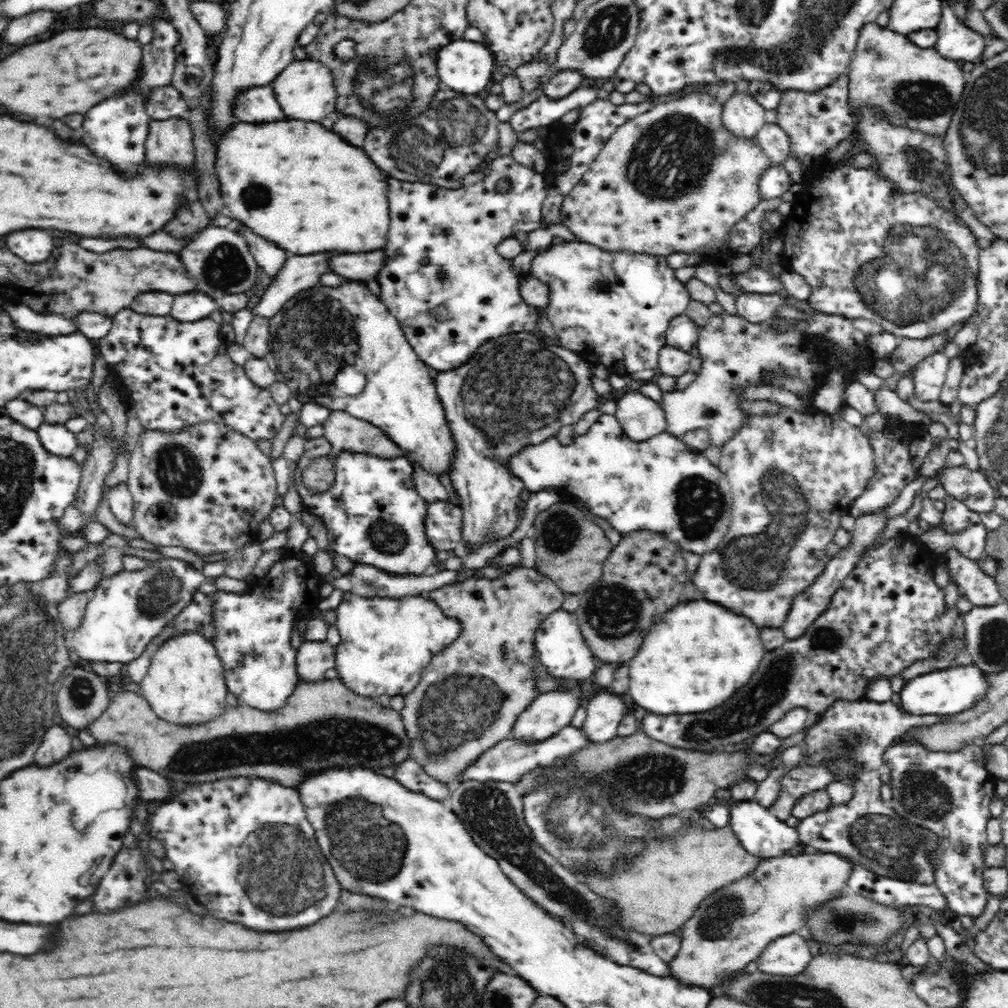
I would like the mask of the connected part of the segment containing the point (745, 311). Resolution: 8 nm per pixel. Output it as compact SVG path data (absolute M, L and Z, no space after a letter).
M738 293L734 295L734 306L736 312L748 321L759 323L771 320L774 314L786 304L784 298L776 293Z

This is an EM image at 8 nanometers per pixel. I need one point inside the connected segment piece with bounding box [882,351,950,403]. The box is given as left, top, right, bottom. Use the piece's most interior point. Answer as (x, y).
(928, 376)

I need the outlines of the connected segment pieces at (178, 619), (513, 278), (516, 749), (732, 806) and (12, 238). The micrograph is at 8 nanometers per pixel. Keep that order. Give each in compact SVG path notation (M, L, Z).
M194 589L189 603L169 623L172 624L172 634L168 634L168 638L196 632L213 643L216 640L214 594L204 594L199 589Z
M502 154L497 156L490 164L490 174L480 182L476 182L473 186L461 187L457 190L444 189L432 184L424 182L407 182L406 180L397 180L394 176L386 176L386 190L388 210L389 210L389 229L388 242L382 249L386 249L386 264L380 272L380 276L376 279L380 285L381 293L378 296L384 303L384 306L399 320L400 325L404 329L408 342L411 348L418 353L430 368L436 371L447 371L448 369L458 368L464 364L472 355L473 352L484 344L484 341L492 337L501 337L504 333L516 331L528 331L529 333L537 332L537 325L542 318L542 309L530 306L522 300L518 294L518 285L520 276L516 275L512 261L506 260L496 252L496 246L506 238L514 237L518 232L529 233L541 226L543 216L541 214L541 206L546 198L550 188L550 176L546 173L539 173L531 168L520 164L512 155Z
M572 725L565 726L558 734L555 734L548 740L542 740L542 742L523 744L523 742L517 742L517 740L508 738L494 744L472 766L468 766L464 770L462 780L472 779L480 782L496 781L516 783L524 774L528 774L530 770L556 765L556 760L569 758L574 752L584 750L591 743L592 739L586 737L586 733L584 733L582 727L574 727Z
M729 800L729 826L736 835L736 838L744 846L744 850L752 856L760 858L779 857L790 854L791 851L801 844L797 828L788 826L786 821L780 820L774 813L756 801L735 802Z
M18 230L6 236L10 250L24 262L36 264L48 260L54 250L52 236L46 230Z

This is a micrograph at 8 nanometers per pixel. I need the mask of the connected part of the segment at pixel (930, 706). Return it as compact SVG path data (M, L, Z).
M964 666L929 672L905 681L900 694L900 706L914 716L946 716L970 708L985 693L985 674L976 666Z

